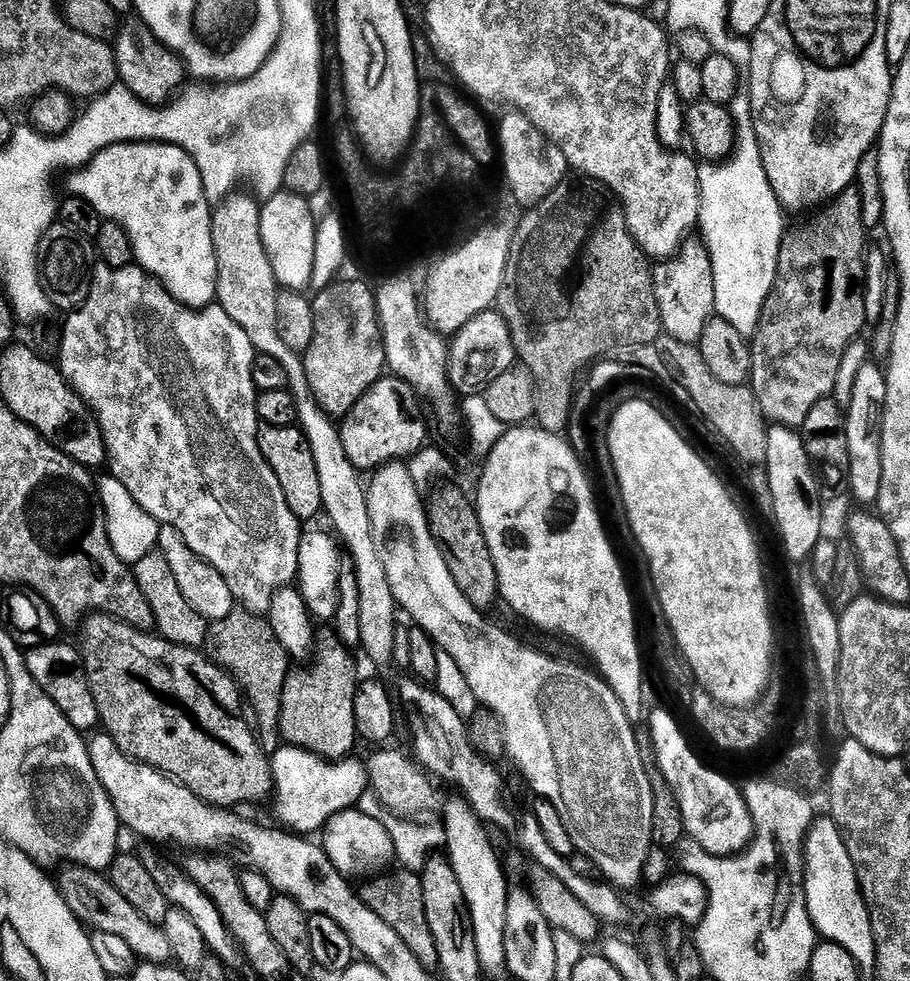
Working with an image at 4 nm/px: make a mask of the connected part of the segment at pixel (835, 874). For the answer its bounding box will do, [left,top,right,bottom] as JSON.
[803,818,876,962]

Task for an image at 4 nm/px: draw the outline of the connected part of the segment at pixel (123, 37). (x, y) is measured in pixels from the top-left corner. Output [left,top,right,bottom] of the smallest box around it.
[114,27,186,105]

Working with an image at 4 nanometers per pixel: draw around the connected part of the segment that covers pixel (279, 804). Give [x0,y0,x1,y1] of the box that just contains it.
[272,744,370,834]

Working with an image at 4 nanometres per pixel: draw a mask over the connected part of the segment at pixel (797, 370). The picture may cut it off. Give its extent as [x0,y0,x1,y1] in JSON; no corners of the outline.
[750,187,868,429]

